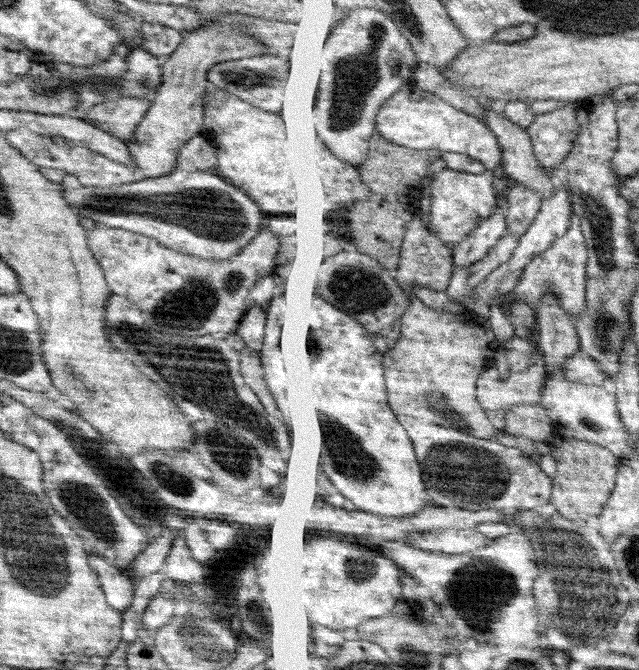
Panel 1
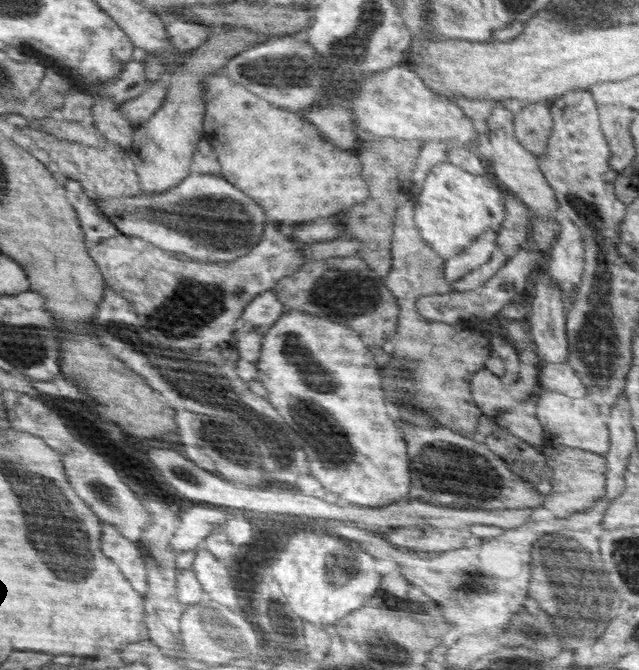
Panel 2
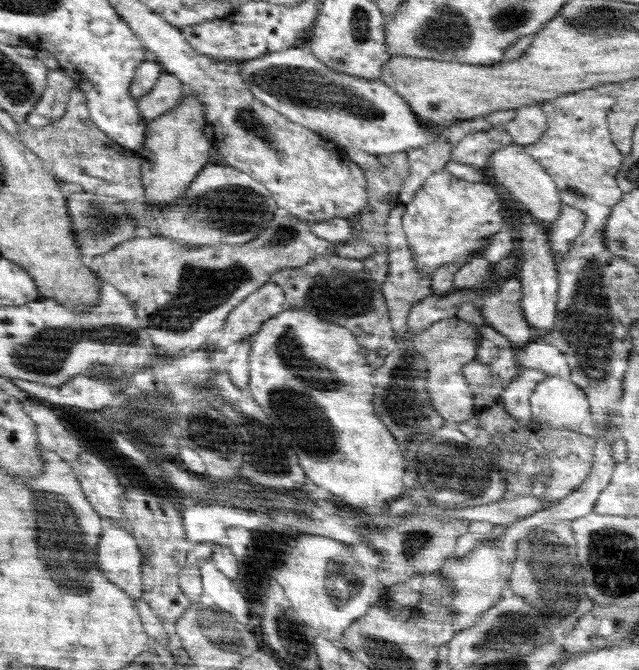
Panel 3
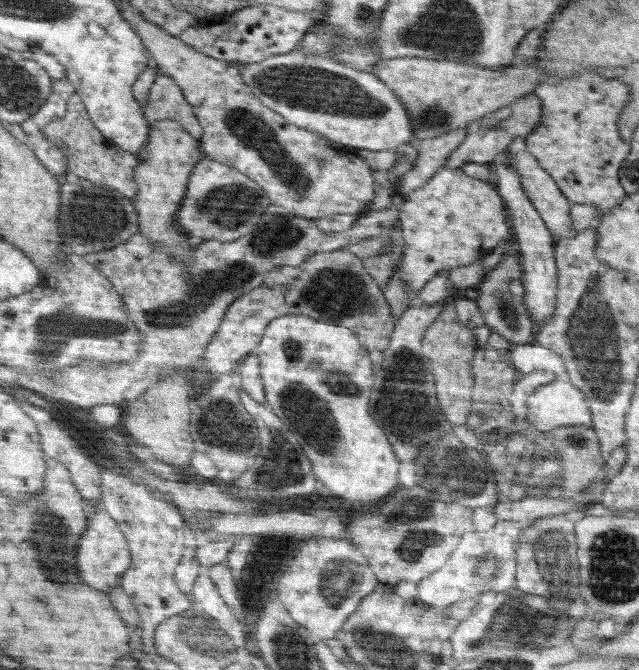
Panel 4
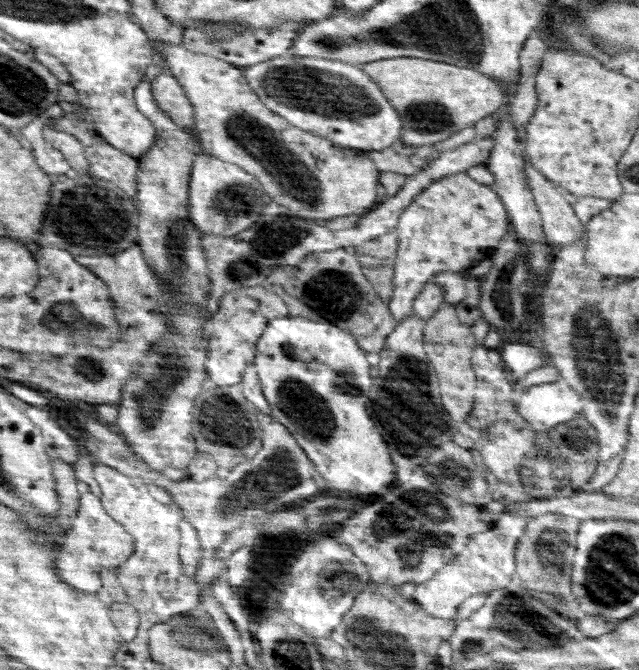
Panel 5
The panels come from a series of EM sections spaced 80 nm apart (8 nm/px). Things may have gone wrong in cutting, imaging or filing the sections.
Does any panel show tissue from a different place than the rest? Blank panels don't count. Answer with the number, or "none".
none

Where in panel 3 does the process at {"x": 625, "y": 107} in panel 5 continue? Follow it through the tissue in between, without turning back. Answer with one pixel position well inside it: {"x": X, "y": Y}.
{"x": 600, "y": 295}

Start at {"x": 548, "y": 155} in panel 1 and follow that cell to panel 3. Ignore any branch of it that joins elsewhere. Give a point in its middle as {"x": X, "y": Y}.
{"x": 526, "y": 129}

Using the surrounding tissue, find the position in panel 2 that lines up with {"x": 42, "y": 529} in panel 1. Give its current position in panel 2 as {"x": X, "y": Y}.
{"x": 63, "y": 514}

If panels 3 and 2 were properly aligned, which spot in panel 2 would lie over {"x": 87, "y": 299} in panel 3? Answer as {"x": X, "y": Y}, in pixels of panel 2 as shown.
{"x": 80, "y": 291}

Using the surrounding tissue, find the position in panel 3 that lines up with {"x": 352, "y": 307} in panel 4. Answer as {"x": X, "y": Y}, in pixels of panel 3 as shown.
{"x": 352, "y": 309}

